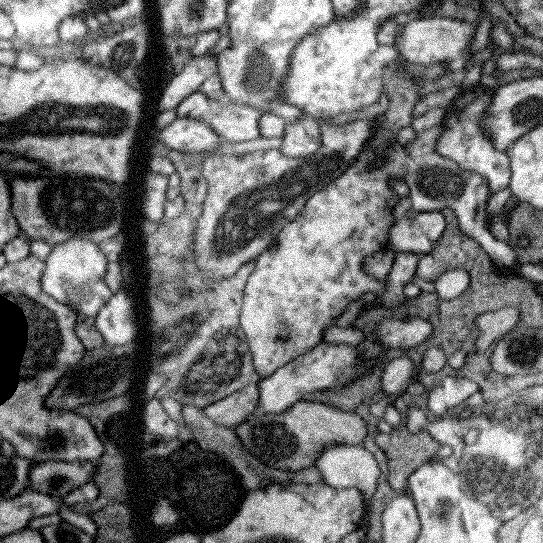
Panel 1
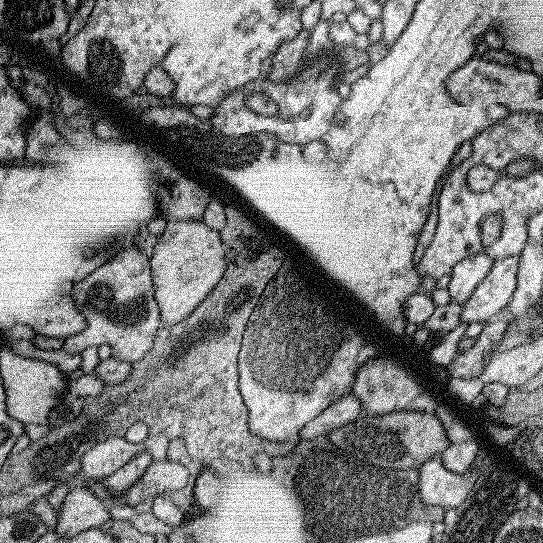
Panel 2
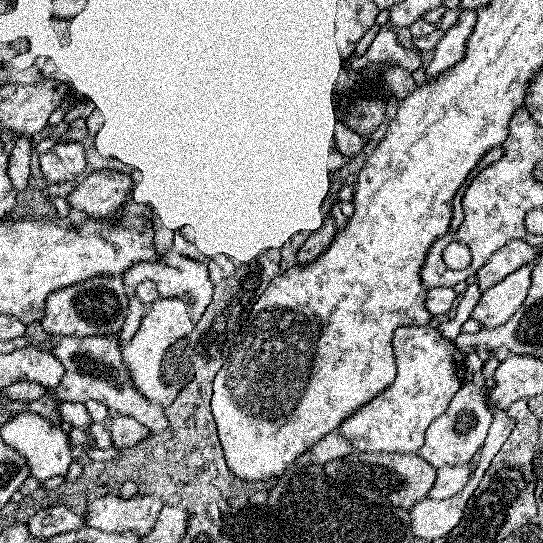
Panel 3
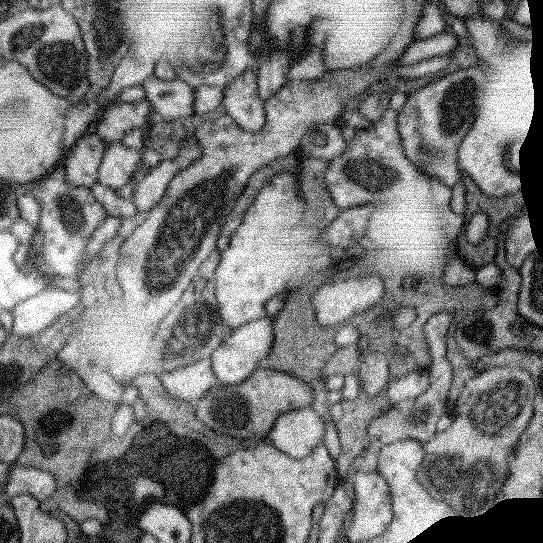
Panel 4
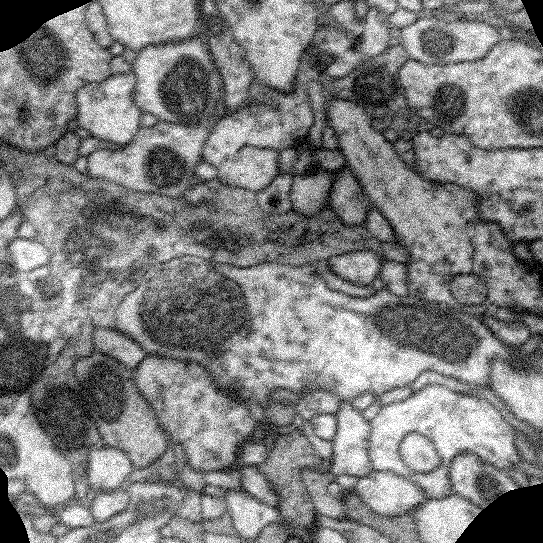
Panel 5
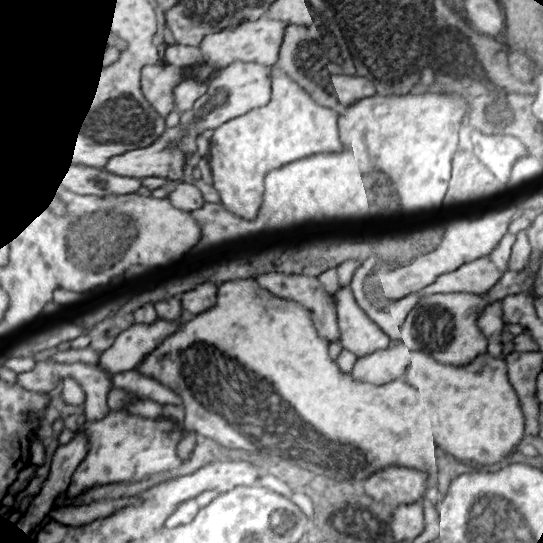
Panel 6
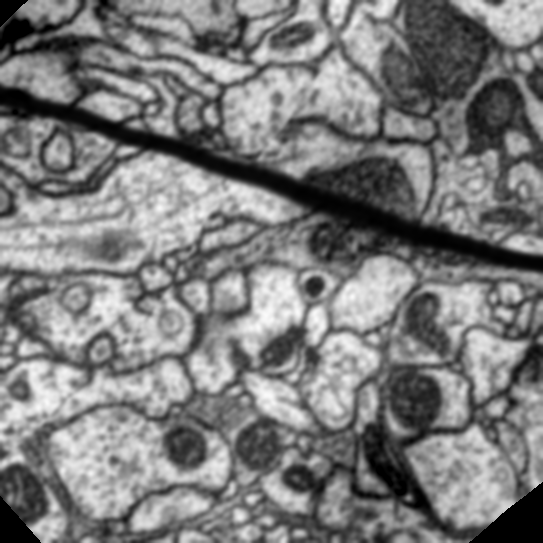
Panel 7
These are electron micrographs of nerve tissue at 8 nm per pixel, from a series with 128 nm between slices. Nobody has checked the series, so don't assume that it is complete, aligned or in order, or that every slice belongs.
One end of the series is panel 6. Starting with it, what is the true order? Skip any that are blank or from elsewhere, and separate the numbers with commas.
6, 3, 2, 7, 5, 1, 4

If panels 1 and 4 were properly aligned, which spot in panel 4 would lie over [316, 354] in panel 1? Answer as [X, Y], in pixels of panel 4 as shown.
[281, 326]

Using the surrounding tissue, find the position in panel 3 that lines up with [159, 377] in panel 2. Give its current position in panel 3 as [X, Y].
[146, 435]

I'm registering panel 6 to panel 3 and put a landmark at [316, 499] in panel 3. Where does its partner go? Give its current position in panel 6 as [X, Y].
[391, 62]

